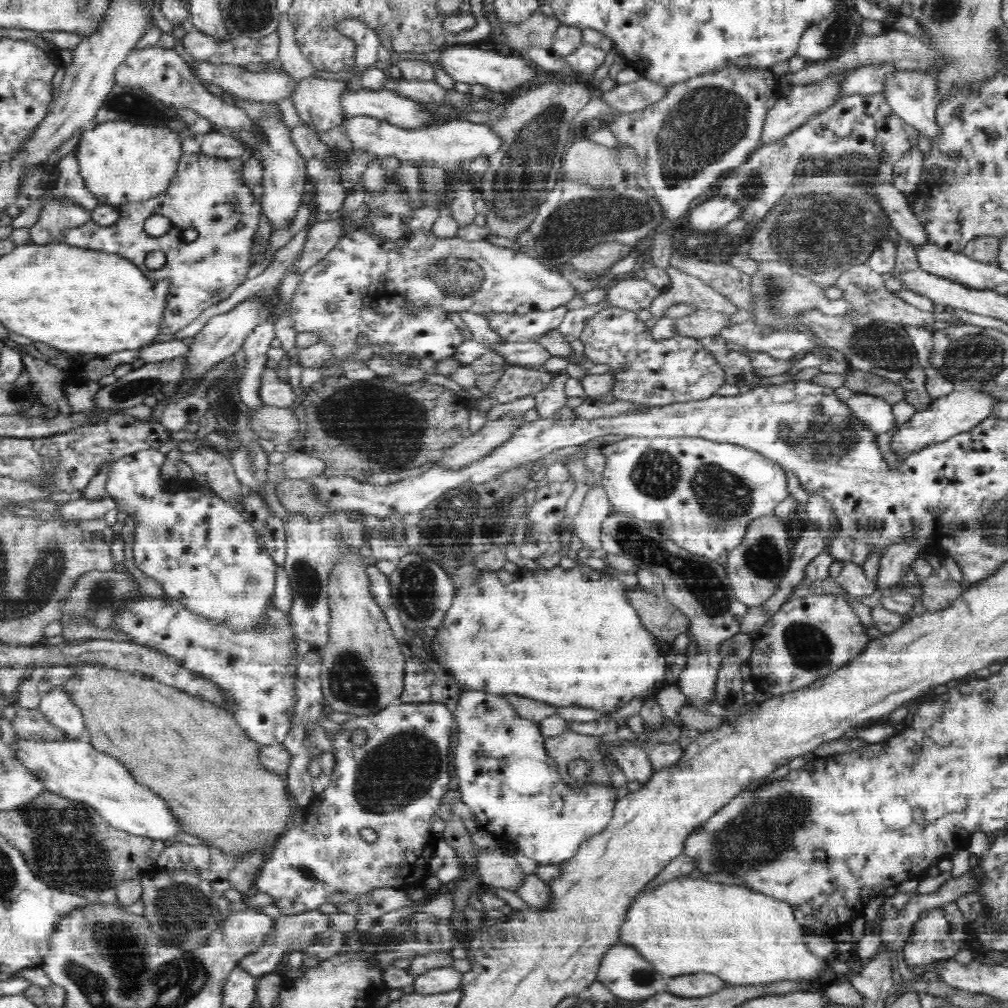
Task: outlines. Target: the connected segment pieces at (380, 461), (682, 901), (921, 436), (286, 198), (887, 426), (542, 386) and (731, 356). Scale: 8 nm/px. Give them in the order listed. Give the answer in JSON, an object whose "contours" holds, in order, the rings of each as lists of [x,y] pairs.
{"contours":[[[[376,376],[371,381],[354,381],[347,377],[320,379],[317,383],[314,383],[307,392],[306,399],[303,401],[303,405],[306,410],[306,416],[316,416],[316,420],[320,420],[324,424],[324,430],[310,430],[305,431],[306,438],[303,441],[301,451],[318,456],[320,459],[327,460],[328,468],[325,471],[326,475],[350,475],[356,477],[360,482],[368,483],[372,474],[380,474],[384,471],[396,471],[398,469],[407,470],[414,469],[429,461],[438,461],[444,454],[444,448],[446,446],[458,445],[464,439],[469,438],[471,433],[469,432],[469,412],[466,408],[466,403],[457,397],[452,391],[452,388],[446,388],[438,384],[431,384],[424,380],[417,380],[408,384],[404,382],[396,382],[392,377],[379,377]]],[[[695,875],[675,877],[660,885],[655,885],[646,892],[642,892],[625,913],[624,923],[620,925],[619,929],[618,944],[624,945],[625,948],[636,950],[636,953],[640,954],[642,959],[650,961],[654,972],[667,979],[687,974],[712,972],[712,974],[718,974],[720,978],[724,978],[724,980],[730,982],[730,984],[768,984],[768,982],[774,982],[774,980],[806,980],[807,982],[812,982],[812,986],[819,987],[827,961],[814,957],[806,951],[802,940],[802,927],[796,924],[791,907],[787,906],[784,902],[779,902],[774,898],[770,898],[744,886],[712,882],[706,878],[697,877]]],[[[958,386],[948,398],[936,400],[928,410],[918,412],[908,422],[900,424],[890,443],[890,450],[896,454],[900,462],[904,462],[910,453],[917,453],[927,446],[946,442],[987,420],[992,416],[991,409],[994,404],[997,404],[994,399],[981,396],[978,391],[974,391],[974,386]]],[[[266,117],[258,120],[265,135],[257,142],[263,163],[263,191],[259,199],[261,208],[272,222],[274,229],[286,225],[294,217],[298,208],[301,208],[307,167],[288,137],[290,128],[287,128],[279,118]]],[[[852,396],[845,404],[850,413],[874,437],[890,432],[895,427],[896,420],[892,412],[892,405],[884,400],[872,396]]],[[[506,365],[500,382],[494,389],[492,400],[506,405],[522,398],[535,398],[546,390],[556,378],[556,372],[546,370],[542,365],[523,367]]],[[[707,336],[699,338],[697,341],[700,343],[700,349],[710,353],[710,357],[714,357],[714,361],[718,363],[718,366],[726,370],[727,382],[736,384],[741,393],[750,391],[753,388],[752,383],[756,383],[759,380],[752,373],[749,357],[736,350],[730,350],[720,337]]]]}

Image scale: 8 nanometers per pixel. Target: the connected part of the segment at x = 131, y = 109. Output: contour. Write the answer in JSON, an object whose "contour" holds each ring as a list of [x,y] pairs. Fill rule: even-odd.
{"contour":[[[115,83],[107,100],[100,106],[100,110],[96,114],[96,122],[94,123],[99,125],[105,122],[128,122],[136,126],[160,127],[176,133],[182,141],[196,139],[201,144],[203,135],[190,131],[190,126],[182,120],[178,112],[178,108],[164,104],[158,98],[154,98],[154,96],[138,87]]]}

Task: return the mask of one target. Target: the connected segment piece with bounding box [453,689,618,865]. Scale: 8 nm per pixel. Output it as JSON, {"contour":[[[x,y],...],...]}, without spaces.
{"contour":[[[462,690],[456,710],[458,745],[454,766],[461,798],[477,819],[480,829],[495,837],[516,842],[524,856],[539,865],[559,865],[570,860],[583,842],[606,828],[612,818],[618,792],[612,784],[584,784],[573,788],[552,765],[544,750],[544,736],[538,725],[520,719],[508,701],[488,690]]]}

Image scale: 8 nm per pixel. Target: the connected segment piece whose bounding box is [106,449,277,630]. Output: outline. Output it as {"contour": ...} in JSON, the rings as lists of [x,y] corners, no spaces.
{"contour":[[[156,449],[140,450],[116,459],[107,480],[108,496],[116,501],[119,516],[128,514],[135,522],[133,561],[136,568],[154,578],[165,596],[178,599],[185,607],[206,618],[217,618],[235,630],[252,626],[274,595],[277,564],[259,542],[254,527],[232,504],[220,498],[216,491],[200,480],[197,485],[180,475],[163,480],[161,468],[167,454]]]}

